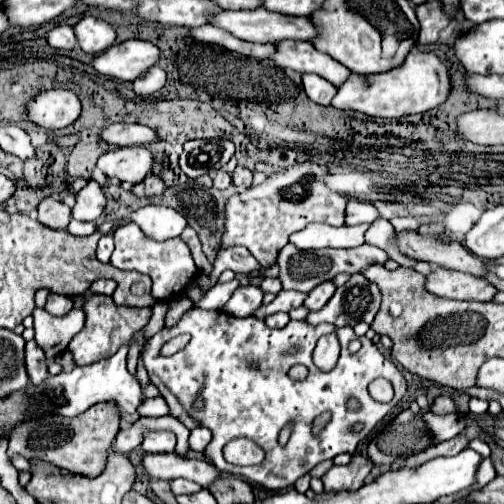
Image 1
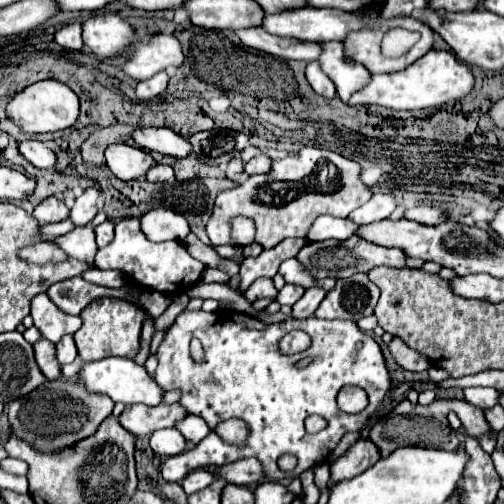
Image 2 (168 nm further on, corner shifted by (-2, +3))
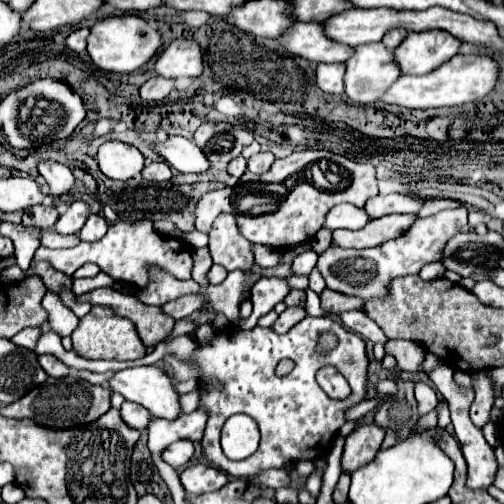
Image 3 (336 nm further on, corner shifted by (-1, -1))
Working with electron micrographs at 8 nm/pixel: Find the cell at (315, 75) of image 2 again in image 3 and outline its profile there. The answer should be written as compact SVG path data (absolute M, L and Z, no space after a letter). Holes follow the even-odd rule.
M337 63L337 65L317 65L317 87L325 93L333 93L333 95L341 95L343 93L343 73L345 73L345 65Z

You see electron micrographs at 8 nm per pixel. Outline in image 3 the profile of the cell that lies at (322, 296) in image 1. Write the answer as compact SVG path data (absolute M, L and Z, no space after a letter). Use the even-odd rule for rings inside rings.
M287 307L287 309L279 315L279 319L275 321L273 329L275 329L277 333L287 333L293 325L297 325L299 321L303 321L305 317L307 317L307 311L305 311L303 307Z

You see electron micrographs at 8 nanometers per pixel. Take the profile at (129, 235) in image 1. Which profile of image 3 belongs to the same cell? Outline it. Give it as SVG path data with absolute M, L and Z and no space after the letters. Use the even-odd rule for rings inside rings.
M149 219L135 221L135 223L115 221L109 227L107 235L97 243L79 243L77 247L71 247L71 249L39 247L33 255L33 263L39 263L39 261L47 261L49 265L53 265L57 271L65 275L73 275L85 263L95 263L101 267L103 273L111 275L115 281L133 283L139 289L145 289L149 285L151 267L157 267L173 275L175 279L191 279L191 269L193 269L193 259L191 259L191 251L187 243L181 239L173 239L173 237L157 233Z

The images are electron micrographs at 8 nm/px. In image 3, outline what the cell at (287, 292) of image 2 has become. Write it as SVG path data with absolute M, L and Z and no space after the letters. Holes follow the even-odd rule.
M291 289L289 295L283 299L283 303L287 307L293 307L293 305L305 305L305 291L301 289Z

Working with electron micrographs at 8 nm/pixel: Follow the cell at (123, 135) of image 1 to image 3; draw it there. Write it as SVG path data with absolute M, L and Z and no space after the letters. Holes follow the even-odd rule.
M169 137L165 141L157 141L153 151L181 173L201 173L211 167L195 141L185 137Z

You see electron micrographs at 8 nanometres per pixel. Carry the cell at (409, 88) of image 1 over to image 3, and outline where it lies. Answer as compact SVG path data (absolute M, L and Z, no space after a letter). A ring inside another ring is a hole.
M455 55L427 75L413 77L401 75L381 97L383 103L401 105L407 109L429 109L429 107L453 107L483 99L497 81L499 67L489 55Z

